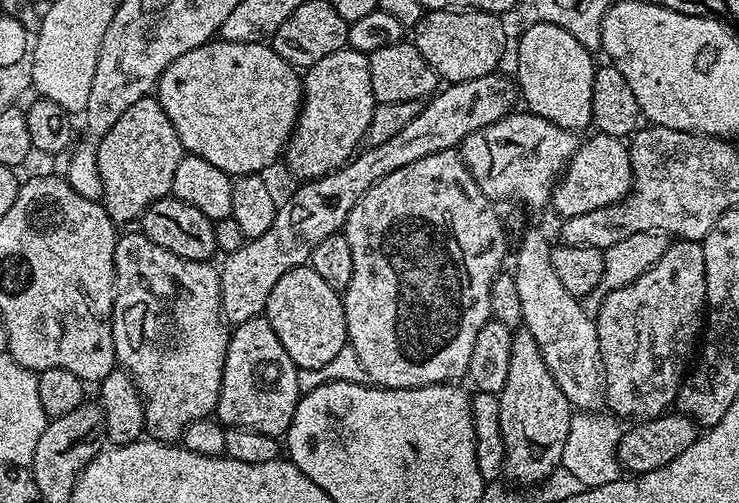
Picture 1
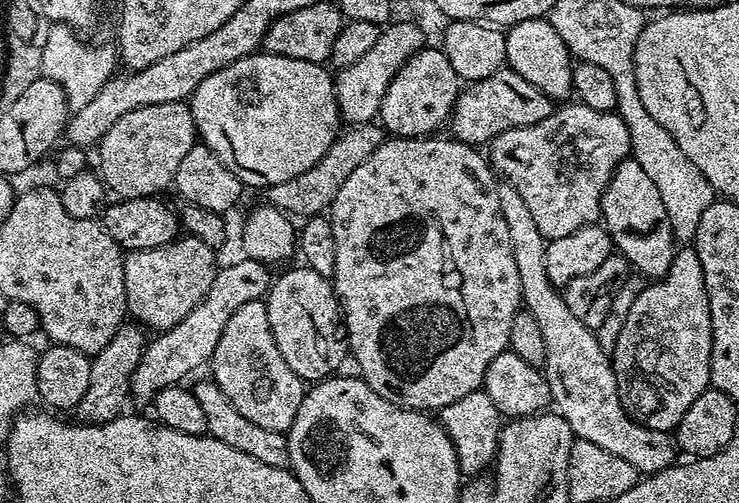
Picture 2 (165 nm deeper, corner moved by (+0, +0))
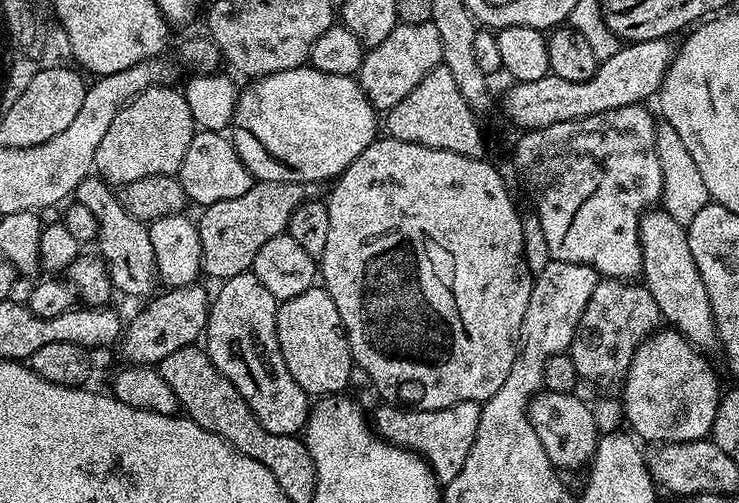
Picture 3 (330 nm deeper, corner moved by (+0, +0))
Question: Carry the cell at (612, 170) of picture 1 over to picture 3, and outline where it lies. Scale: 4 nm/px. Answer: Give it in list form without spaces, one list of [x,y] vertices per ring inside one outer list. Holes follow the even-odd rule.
[[[663,210],[645,211],[640,218],[640,245],[644,259],[642,283],[650,290],[654,302],[658,302],[661,317],[677,332],[681,332],[695,348],[715,349],[718,337],[714,310],[710,306],[710,294],[706,294],[706,286],[702,286],[698,262],[694,262],[694,254],[690,254],[687,227],[674,222],[674,218]]]

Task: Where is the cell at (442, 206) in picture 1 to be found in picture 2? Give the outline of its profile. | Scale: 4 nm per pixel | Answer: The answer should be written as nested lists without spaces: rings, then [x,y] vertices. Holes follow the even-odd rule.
[[[388,138],[383,144],[356,167],[342,182],[338,194],[330,209],[330,219],[334,226],[334,246],[338,249],[338,258],[334,260],[334,274],[330,277],[336,298],[342,313],[342,328],[355,358],[362,366],[362,378],[374,390],[382,394],[386,402],[397,408],[415,408],[417,410],[439,410],[458,402],[471,392],[481,391],[486,374],[486,366],[498,358],[498,354],[509,351],[508,339],[510,326],[514,326],[516,313],[521,311],[522,282],[518,280],[518,265],[514,262],[514,250],[510,247],[510,230],[506,218],[502,218],[502,205],[498,203],[497,173],[486,159],[483,151],[471,144],[464,144],[455,138]]]

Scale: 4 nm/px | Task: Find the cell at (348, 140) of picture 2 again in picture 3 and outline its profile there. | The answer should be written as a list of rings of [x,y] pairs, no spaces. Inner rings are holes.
[[[298,182],[253,183],[246,194],[230,198],[226,202],[214,202],[203,209],[198,216],[200,242],[202,244],[202,272],[205,277],[217,276],[223,282],[251,269],[254,254],[270,242],[270,238],[285,235],[288,231],[290,214],[307,200],[321,195],[320,184],[299,184]]]

